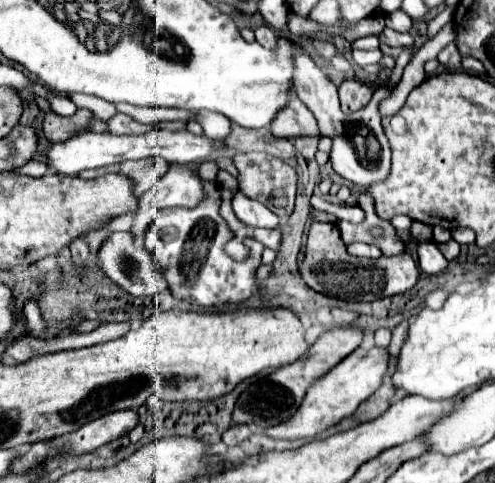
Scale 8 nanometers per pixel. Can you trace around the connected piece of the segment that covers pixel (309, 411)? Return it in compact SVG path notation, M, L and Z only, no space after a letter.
M367 341L365 345L361 345L361 349L355 349L349 357L345 357L345 361L337 365L337 369L325 373L325 377L321 377L321 381L317 381L313 389L309 389L295 417L285 421L285 425L275 425L273 429L267 429L267 435L273 439L307 439L339 423L341 419L353 415L355 409L383 385L389 359L391 359L389 349L377 347L371 341Z

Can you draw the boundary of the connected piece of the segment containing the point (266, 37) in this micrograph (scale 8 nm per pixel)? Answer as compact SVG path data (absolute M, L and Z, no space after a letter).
M261 25L261 27L255 29L255 39L265 47L273 47L275 41L277 41L277 33L275 33L275 29L269 29L267 25Z

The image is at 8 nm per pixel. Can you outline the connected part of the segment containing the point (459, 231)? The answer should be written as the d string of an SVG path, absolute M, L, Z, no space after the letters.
M458 227L453 229L453 239L460 245L470 245L475 242L475 233L469 228Z

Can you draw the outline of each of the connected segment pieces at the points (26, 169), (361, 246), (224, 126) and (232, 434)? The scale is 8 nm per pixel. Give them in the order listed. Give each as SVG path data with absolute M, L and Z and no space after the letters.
M27 161L27 163L19 169L19 173L23 173L23 175L31 175L31 177L41 177L41 175L47 173L47 165L45 165L45 163Z
M351 243L347 249L349 249L349 253L351 253L351 255L371 257L371 259L377 259L377 257L381 257L381 255L383 255L383 253L381 253L381 249L379 249L377 245L373 245L373 243Z
M201 113L199 117L201 127L207 137L229 137L231 135L231 121L227 117L221 117L217 113Z
M233 425L233 427L229 427L229 429L223 433L223 443L225 443L227 447L235 447L235 445L243 443L251 433L253 433L253 431L251 431L249 425Z

